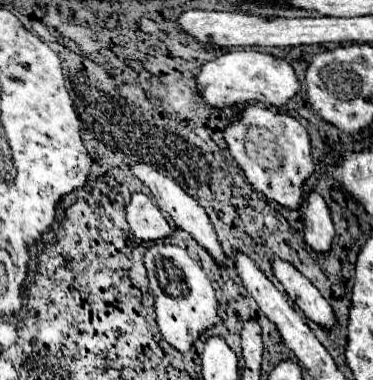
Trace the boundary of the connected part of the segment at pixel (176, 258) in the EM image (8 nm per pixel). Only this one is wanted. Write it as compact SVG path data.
M155 243L145 251L145 267L149 273L151 289L155 293L155 313L157 313L157 325L163 333L163 337L177 349L177 351L189 351L191 345L197 341L197 337L213 327L217 317L217 299L215 289L211 287L209 279L205 277L201 269L201 261L193 259L185 249L173 245L173 243Z

